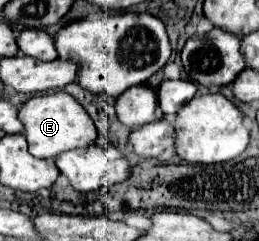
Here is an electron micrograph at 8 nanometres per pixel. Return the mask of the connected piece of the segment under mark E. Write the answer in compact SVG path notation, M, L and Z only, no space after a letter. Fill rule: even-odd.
M54 92L44 96L30 98L18 112L24 124L24 136L28 140L28 152L42 160L54 160L60 152L84 148L94 144L96 140L96 126L86 110L66 92Z

